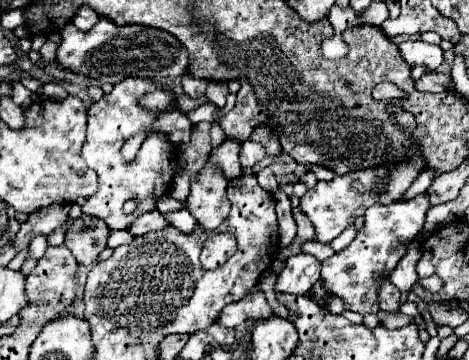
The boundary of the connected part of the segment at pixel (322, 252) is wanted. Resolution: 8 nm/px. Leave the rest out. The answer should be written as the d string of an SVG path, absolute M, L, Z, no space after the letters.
M314 241L304 243L304 245L302 245L302 249L304 249L304 253L314 255L318 261L324 261L324 259L328 259L328 257L332 257L332 255L334 255L334 249L332 249L330 245L324 245L324 243L314 243Z

